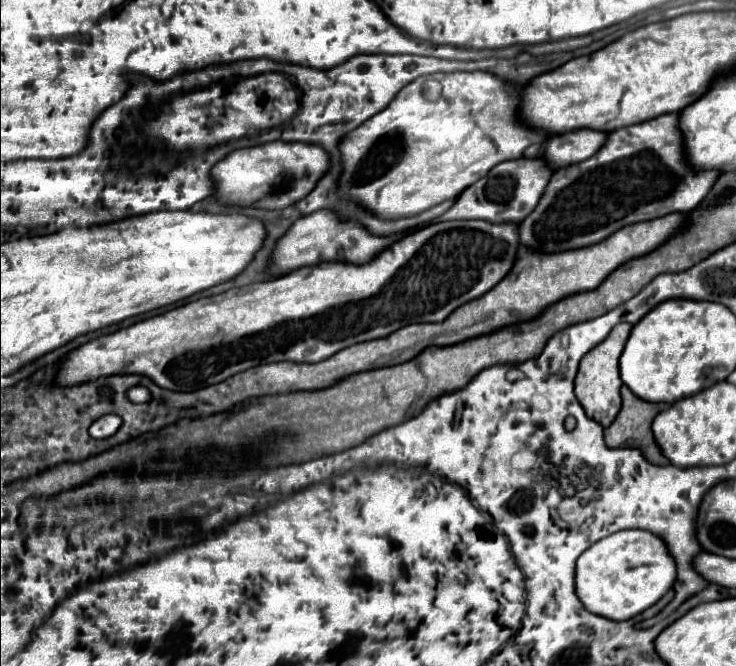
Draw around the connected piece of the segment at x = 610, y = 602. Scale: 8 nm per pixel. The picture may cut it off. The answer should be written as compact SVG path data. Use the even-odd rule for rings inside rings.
M621 530L591 548L577 560L575 590L591 614L611 620L629 620L653 606L675 582L675 562L665 542L647 530Z

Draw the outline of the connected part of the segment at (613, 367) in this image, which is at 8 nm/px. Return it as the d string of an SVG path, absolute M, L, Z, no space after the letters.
M627 322L617 324L601 344L597 344L593 350L589 350L581 358L579 372L577 372L577 378L575 378L575 396L577 396L579 404L583 406L585 414L591 420L599 422L605 428L615 420L615 416L617 416L617 412L621 408L619 388L621 388L623 382L619 378L619 356L623 352L623 346L625 346L629 334L631 334L631 328L633 326L627 324Z

